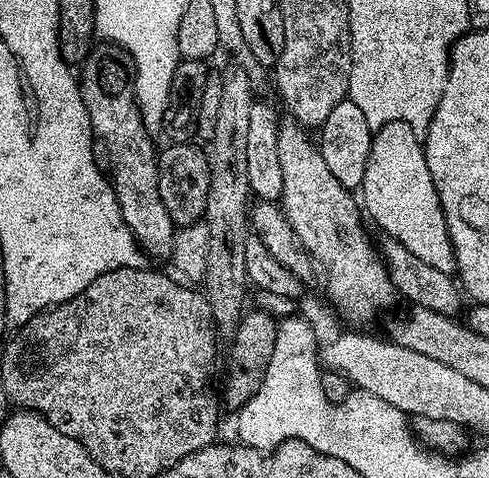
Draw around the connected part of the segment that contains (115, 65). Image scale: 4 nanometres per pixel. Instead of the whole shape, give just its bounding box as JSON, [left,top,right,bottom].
[78,41,176,260]

